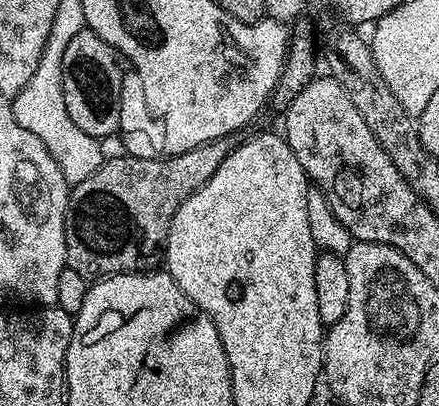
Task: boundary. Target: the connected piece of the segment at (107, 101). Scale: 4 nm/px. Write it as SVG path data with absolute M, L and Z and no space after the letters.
M88 28L76 32L62 53L62 83L68 116L72 116L80 132L88 132L88 136L93 138L102 139L120 130L122 110L118 101L122 98L122 74L118 71L117 61L114 47L100 40L100 36Z

